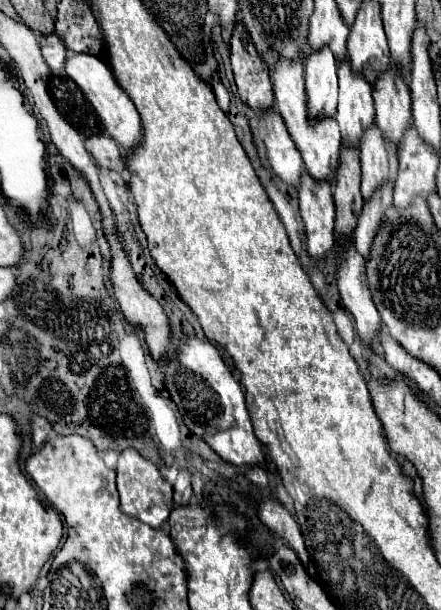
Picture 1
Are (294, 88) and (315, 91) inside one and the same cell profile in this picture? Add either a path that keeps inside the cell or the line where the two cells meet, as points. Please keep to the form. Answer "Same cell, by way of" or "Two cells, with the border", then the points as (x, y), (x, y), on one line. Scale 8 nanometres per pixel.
Two cells, with the border (303, 62), (308, 117), (312, 121), (321, 117), (335, 118)

